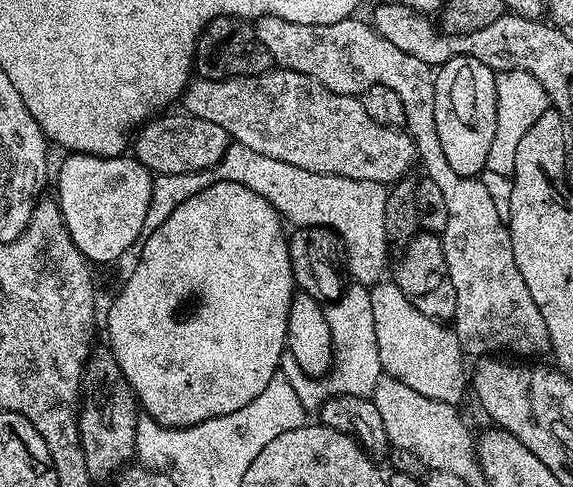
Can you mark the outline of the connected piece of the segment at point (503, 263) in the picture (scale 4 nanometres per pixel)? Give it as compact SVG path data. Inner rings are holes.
M350 16L337 23L310 25L261 17L254 26L257 39L261 39L278 68L309 75L309 79L317 79L317 83L338 93L362 95L374 85L393 87L401 103L405 103L405 129L417 146L418 164L427 172L424 173L426 180L437 183L445 198L445 211L449 211L449 223L445 223L441 240L449 279L453 279L453 291L457 295L453 330L464 354L474 359L488 355L539 359L542 353L550 354L549 327L545 327L545 319L541 319L541 311L537 303L533 303L533 295L529 295L521 271L517 271L508 222L497 215L497 203L493 203L482 179L457 175L445 159L445 150L437 136L437 119L433 115L435 73L432 66L393 47L393 43L366 20L355 20Z

